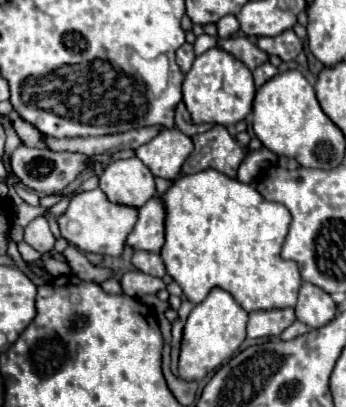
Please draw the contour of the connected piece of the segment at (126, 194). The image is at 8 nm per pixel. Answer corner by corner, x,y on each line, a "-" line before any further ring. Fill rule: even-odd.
136,156
112,162
100,176
100,190
110,202
132,208
142,208
156,196
154,176

